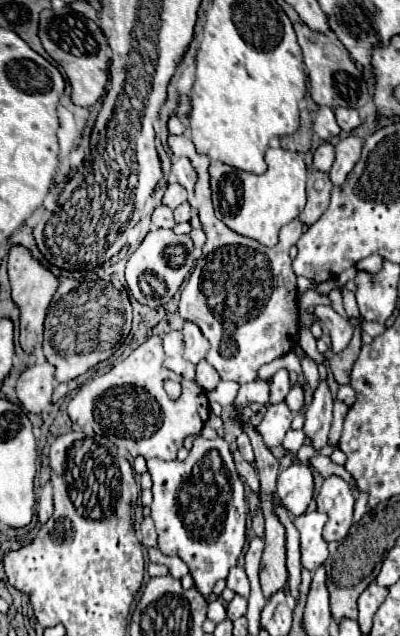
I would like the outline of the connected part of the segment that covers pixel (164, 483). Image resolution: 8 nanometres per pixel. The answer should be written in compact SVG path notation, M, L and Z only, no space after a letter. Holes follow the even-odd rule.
M202 436L194 438L194 446L188 452L184 462L180 460L146 460L148 472L152 476L152 520L158 532L158 548L162 554L180 556L188 568L190 576L194 578L196 588L202 592L204 598L210 596L214 584L228 576L228 570L236 566L238 556L244 546L246 534L246 514L248 504L244 498L244 482L240 480L230 448L224 438L206 440ZM192 476L192 510L196 510L196 538L184 526L182 516L178 514L180 502L180 486L182 482L190 480Z

